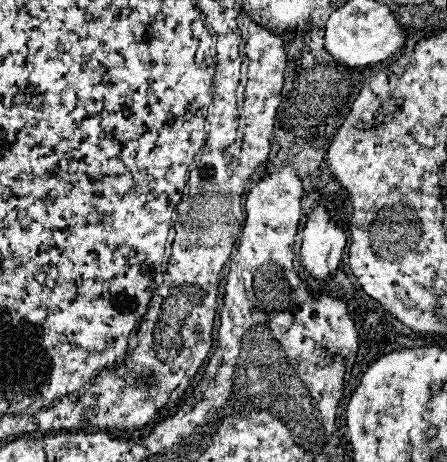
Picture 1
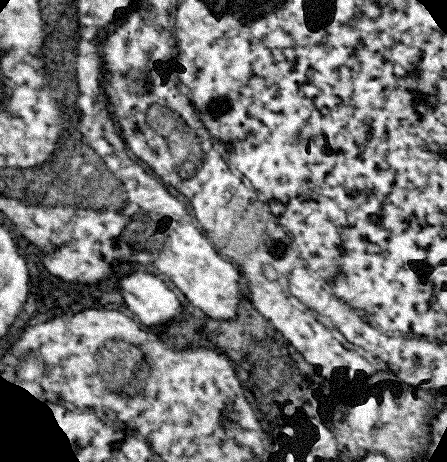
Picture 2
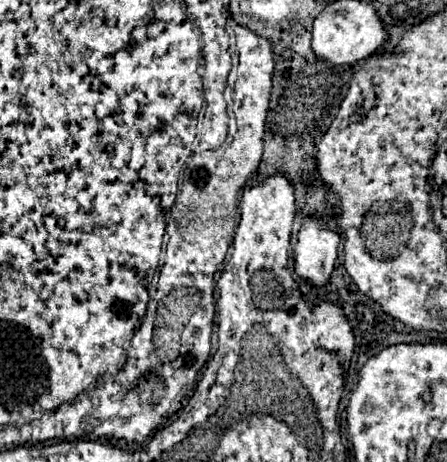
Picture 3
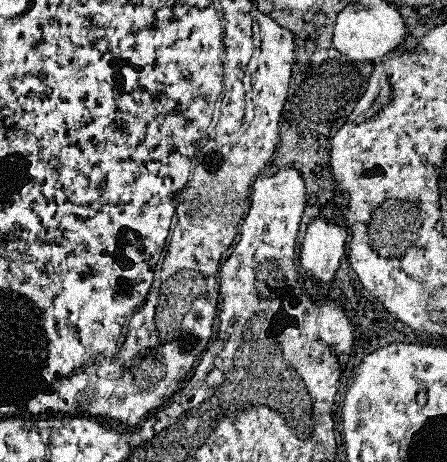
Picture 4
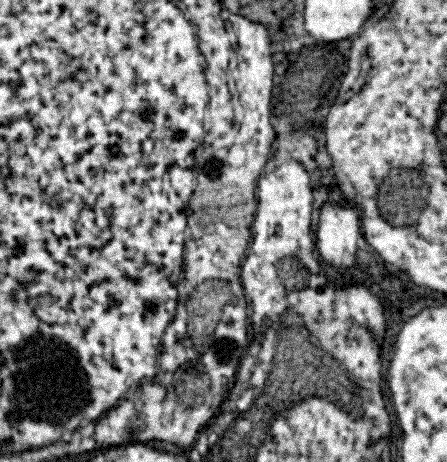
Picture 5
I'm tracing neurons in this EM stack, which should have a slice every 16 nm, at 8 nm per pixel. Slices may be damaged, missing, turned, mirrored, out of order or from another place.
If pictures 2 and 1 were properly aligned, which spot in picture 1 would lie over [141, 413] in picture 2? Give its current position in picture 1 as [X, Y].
[419, 190]

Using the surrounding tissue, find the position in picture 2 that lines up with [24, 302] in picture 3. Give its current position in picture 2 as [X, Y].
[282, 33]

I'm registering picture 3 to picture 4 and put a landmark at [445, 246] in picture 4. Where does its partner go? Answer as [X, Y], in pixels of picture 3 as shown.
[438, 244]

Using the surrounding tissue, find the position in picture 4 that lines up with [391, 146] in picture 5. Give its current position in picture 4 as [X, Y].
[392, 175]

